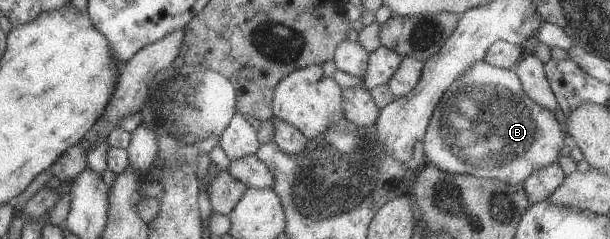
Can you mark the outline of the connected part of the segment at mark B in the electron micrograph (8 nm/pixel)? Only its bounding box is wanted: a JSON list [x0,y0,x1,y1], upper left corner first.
[422,60,568,185]

